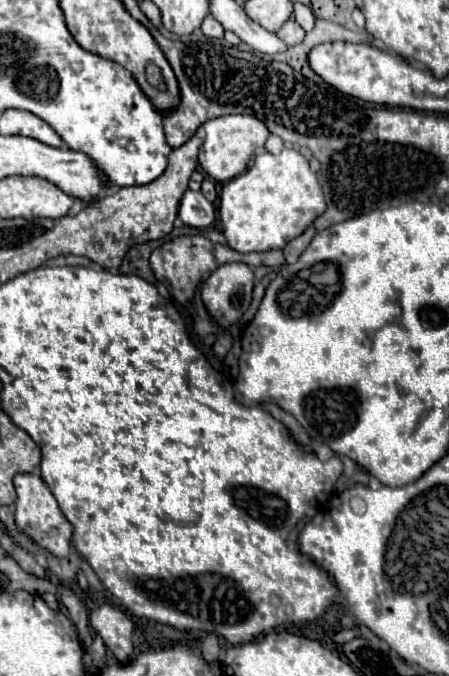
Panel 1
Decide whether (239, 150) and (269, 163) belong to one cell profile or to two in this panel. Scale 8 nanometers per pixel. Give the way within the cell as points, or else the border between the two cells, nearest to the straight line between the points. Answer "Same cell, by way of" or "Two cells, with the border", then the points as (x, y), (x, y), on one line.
Two cells, with the border (221, 185), (243, 174), (247, 167), (249, 167), (253, 157), (259, 152)

